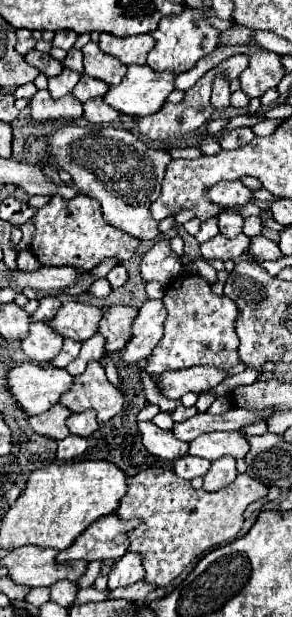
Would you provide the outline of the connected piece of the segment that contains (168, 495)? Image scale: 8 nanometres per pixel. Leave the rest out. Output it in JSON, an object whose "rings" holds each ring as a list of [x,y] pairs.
{"rings":[[[146,468],[130,478],[128,492],[122,496],[116,514],[122,520],[142,520],[138,528],[128,532],[128,550],[144,556],[144,580],[156,587],[165,587],[206,550],[234,542],[244,524],[244,510],[250,502],[256,502],[266,494],[268,486],[250,478],[248,474],[238,474],[230,486],[218,492],[206,492],[192,488],[188,480],[178,478],[170,468]]]}

